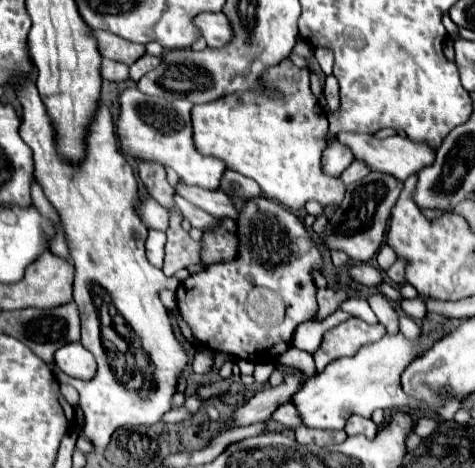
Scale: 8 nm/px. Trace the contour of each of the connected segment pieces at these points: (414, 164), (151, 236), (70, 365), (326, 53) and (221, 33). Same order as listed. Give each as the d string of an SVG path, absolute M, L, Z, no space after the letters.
M338 133L336 139L348 147L354 155L356 161L362 161L370 171L378 171L378 173L386 173L386 175L392 175L400 181L404 181L406 177L410 177L412 173L420 171L424 165L430 165L434 161L434 151L424 143L414 143L410 141L408 137L400 137L400 135L394 135L394 137L386 137L386 139L378 139L374 135L368 135L368 133Z
M152 229L148 233L148 241L146 241L146 255L148 255L148 261L156 267L162 267L164 245L166 245L166 233Z
M68 343L56 351L56 367L60 367L68 377L92 381L96 375L96 361L82 343Z
M319 47L315 49L314 55L325 76L332 74L334 65L333 52L327 48Z
M220 11L200 13L192 21L206 39L208 47L222 47L222 43L228 43L228 39L232 39L232 29L228 27L228 19Z

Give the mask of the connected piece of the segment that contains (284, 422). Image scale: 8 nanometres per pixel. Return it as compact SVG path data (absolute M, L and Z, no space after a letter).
M282 403L278 405L278 409L270 415L270 421L282 427L296 427L300 423L296 423L296 409L292 407L292 403Z

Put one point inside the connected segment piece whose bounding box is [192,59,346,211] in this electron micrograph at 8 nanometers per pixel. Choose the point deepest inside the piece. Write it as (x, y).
(278, 142)

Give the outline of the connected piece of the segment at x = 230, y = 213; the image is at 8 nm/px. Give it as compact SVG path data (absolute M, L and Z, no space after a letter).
M180 181L176 187L176 193L182 195L184 199L188 199L190 203L194 203L196 207L208 211L210 215L216 215L218 219L224 219L224 217L230 217L234 221L240 219L240 211L234 207L230 197L224 195L220 189L208 191L202 187L188 187Z

